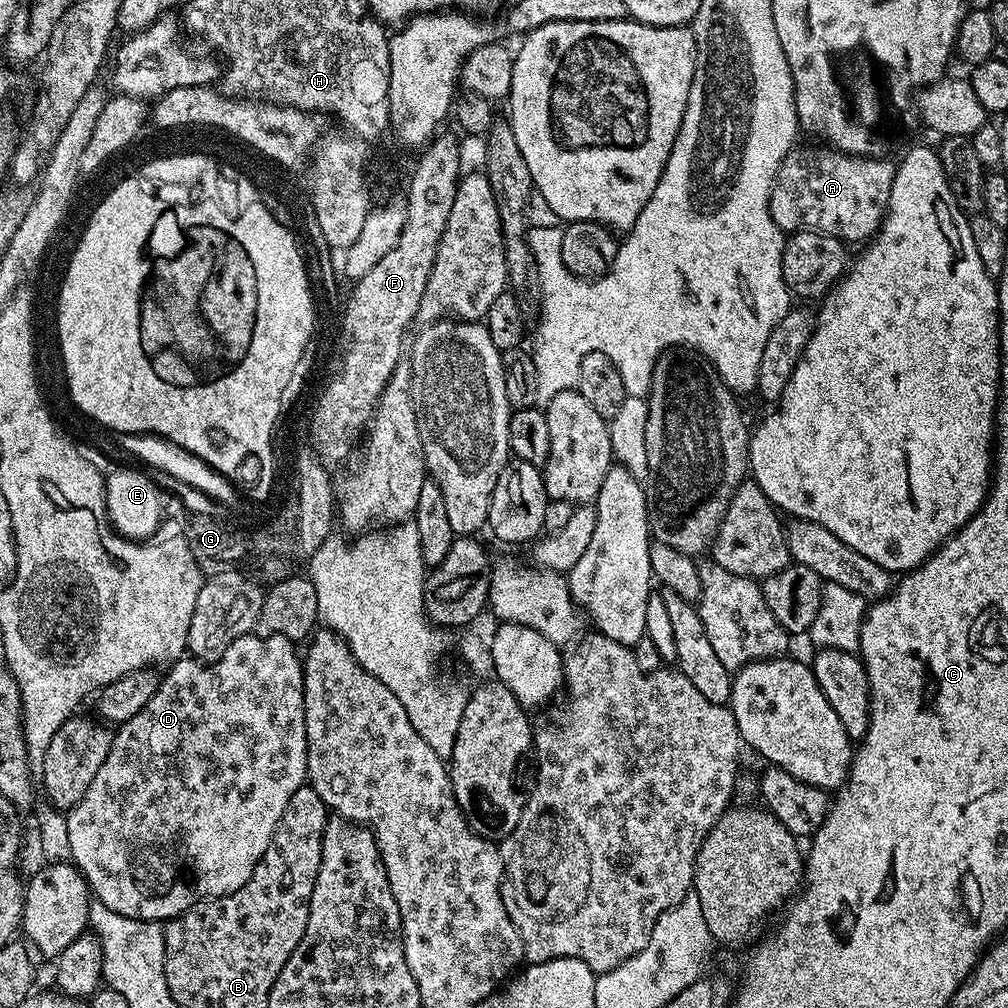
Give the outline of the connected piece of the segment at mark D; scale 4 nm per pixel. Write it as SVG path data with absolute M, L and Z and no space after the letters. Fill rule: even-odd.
M249 634L240 636L234 642L230 642L230 646L226 646L226 650L215 657L211 662L201 662L196 658L181 658L171 665L172 668L160 682L160 689L154 694L154 698L150 698L150 702L146 702L144 709L138 714L134 714L134 718L130 718L126 723L117 727L112 737L111 748L106 756L105 762L98 768L94 782L88 787L86 794L81 800L69 809L65 820L67 822L67 833L70 839L70 858L79 868L84 879L88 882L91 895L95 897L99 903L104 904L110 910L114 910L123 916L129 916L135 920L155 920L157 922L167 922L175 920L184 915L185 912L191 910L199 900L210 900L213 896L224 896L227 892L238 890L242 886L246 886L248 879L254 874L254 870L258 866L258 862L262 858L262 854L266 854L266 846L270 846L272 835L276 833L278 822L282 818L282 814L286 810L286 806L290 802L290 798L294 794L294 790L298 790L306 783L308 774L308 743L306 742L306 726L304 725L304 665L301 657L296 657L297 645L293 641L288 640L285 636L257 636Z

